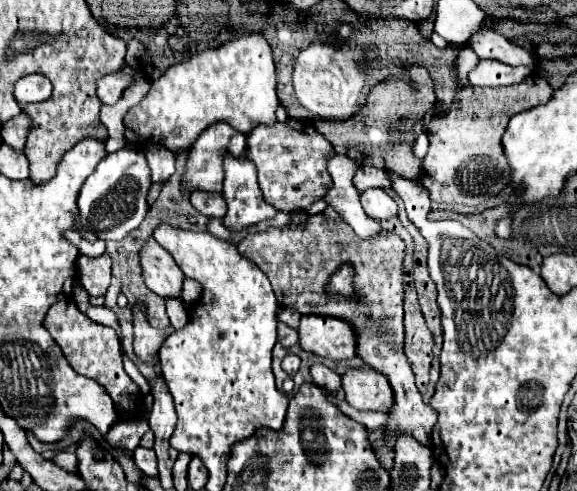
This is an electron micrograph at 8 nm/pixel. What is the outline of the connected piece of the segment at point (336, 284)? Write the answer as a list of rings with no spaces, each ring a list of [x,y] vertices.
[[[342,265],[334,275],[332,275],[332,281],[328,283],[328,293],[342,293],[346,297],[356,297],[354,295],[354,289],[352,289],[352,267],[350,265]]]

